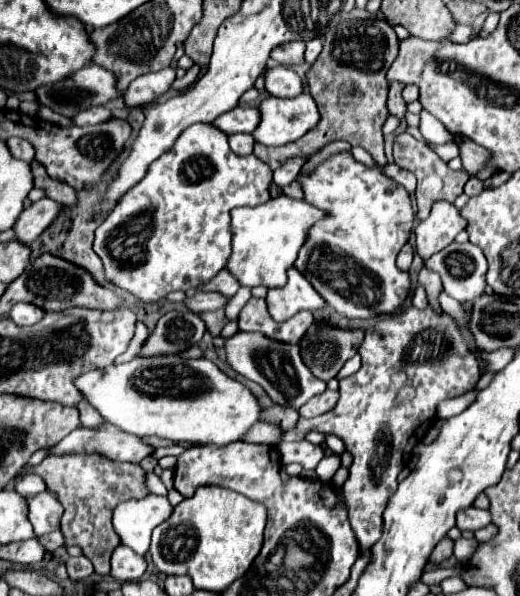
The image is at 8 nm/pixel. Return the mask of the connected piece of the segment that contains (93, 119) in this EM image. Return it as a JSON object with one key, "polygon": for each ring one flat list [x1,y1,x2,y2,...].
{"polygon":[[89,107,87,111,79,111,75,117,71,117,71,123,77,127,83,125,99,125,111,117,107,107]]}

